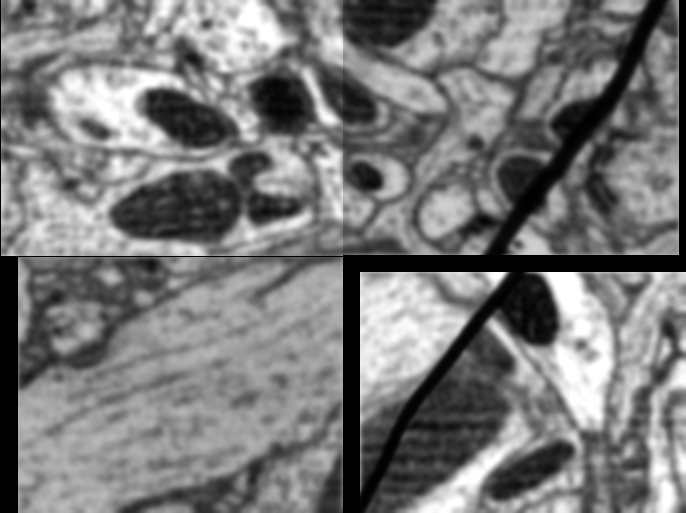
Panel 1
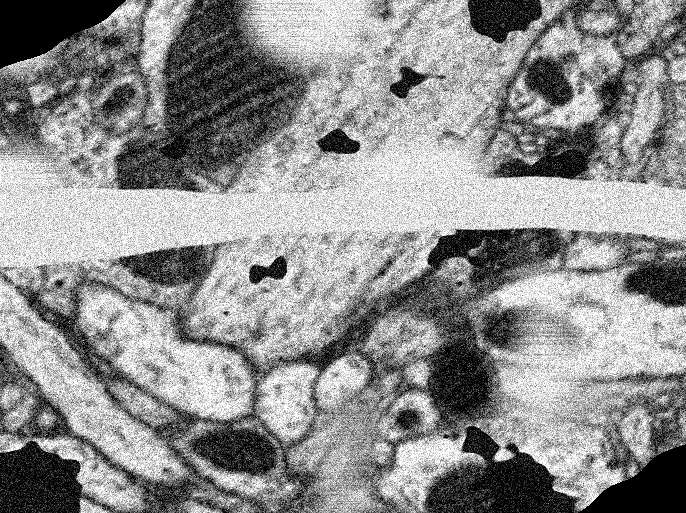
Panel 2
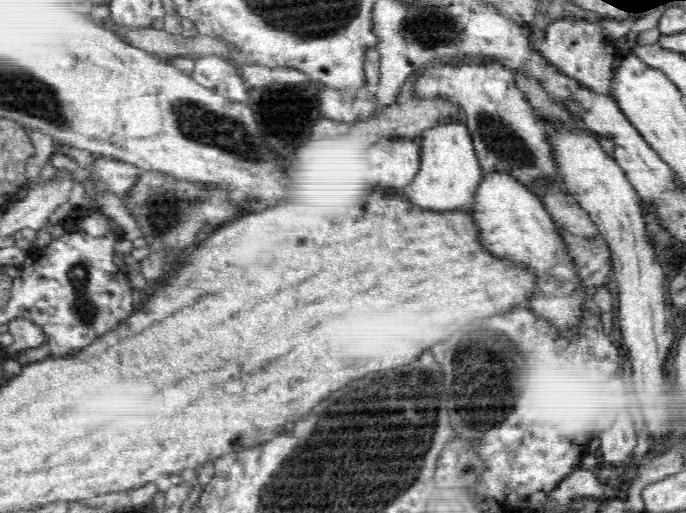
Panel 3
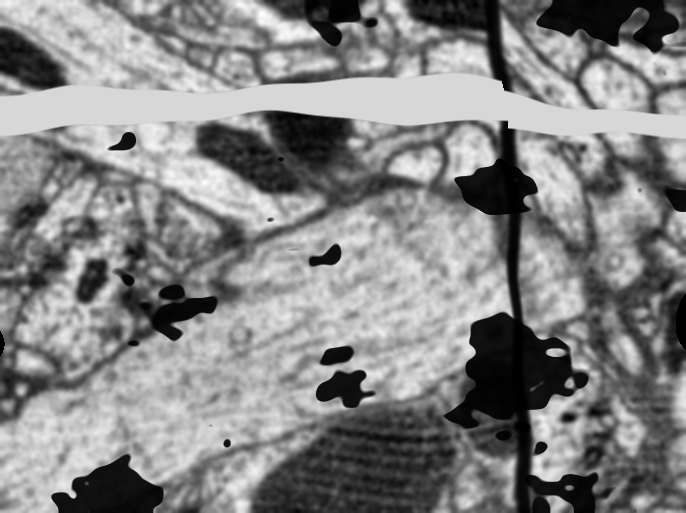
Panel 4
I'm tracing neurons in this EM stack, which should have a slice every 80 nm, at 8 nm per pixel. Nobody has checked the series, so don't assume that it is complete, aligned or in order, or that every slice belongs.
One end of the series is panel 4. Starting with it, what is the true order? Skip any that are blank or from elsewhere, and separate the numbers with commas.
4, 3, 2, 1

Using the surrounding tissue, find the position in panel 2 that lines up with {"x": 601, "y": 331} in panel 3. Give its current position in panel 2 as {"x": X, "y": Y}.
{"x": 75, "y": 324}

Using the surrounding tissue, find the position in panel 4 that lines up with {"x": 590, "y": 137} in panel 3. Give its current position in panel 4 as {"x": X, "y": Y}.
{"x": 559, "y": 150}

